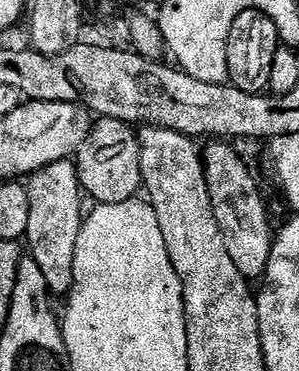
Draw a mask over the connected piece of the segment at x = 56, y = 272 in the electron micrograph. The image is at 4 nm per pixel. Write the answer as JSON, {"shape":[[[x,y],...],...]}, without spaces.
{"shape":[[[74,159],[52,161],[44,169],[34,172],[25,184],[28,193],[28,229],[25,242],[30,243],[28,255],[44,272],[48,289],[55,296],[65,296],[74,283],[74,262],[76,261],[76,237],[84,218],[82,199],[84,192],[78,176],[78,165]]]}

